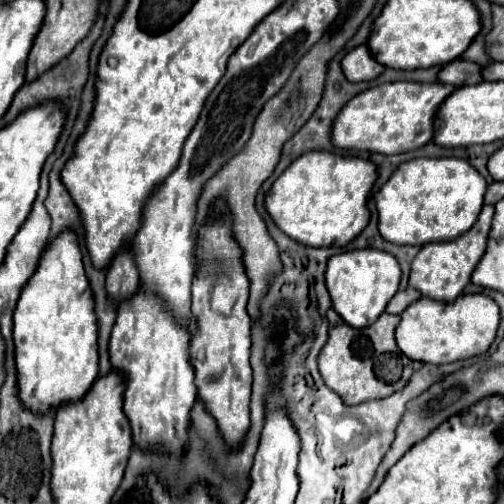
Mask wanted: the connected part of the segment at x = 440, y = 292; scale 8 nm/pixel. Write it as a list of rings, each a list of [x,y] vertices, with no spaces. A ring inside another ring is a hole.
[[[485,205],[481,209],[477,223],[467,233],[457,237],[455,241],[423,245],[411,263],[409,285],[413,289],[421,291],[421,295],[425,295],[429,299],[437,299],[437,301],[453,301],[455,297],[459,297],[463,293],[463,287],[469,283],[475,265],[479,263],[481,255],[485,253],[487,235],[491,229],[491,219],[493,219],[493,205]]]

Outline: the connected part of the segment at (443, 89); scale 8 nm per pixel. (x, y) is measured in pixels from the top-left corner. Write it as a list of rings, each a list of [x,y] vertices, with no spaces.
[[[395,81],[375,85],[345,103],[343,111],[339,111],[333,121],[331,141],[335,147],[345,151],[367,151],[381,155],[395,155],[417,149],[431,141],[431,125],[439,103],[453,91],[455,87],[441,83]]]

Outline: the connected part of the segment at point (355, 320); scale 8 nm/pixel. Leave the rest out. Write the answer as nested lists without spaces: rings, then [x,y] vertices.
[[[355,249],[347,253],[333,255],[327,263],[327,289],[333,301],[333,309],[343,321],[355,329],[375,323],[375,319],[385,311],[385,305],[399,289],[401,267],[391,253],[379,249]]]

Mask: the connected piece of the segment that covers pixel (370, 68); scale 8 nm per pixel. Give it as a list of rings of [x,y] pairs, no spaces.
[[[359,45],[359,47],[351,49],[343,57],[341,67],[343,67],[343,75],[347,75],[347,79],[351,79],[353,83],[357,83],[357,81],[371,81],[371,79],[375,79],[377,75],[381,75],[385,71],[385,67],[379,65],[369,55],[367,45]]]

